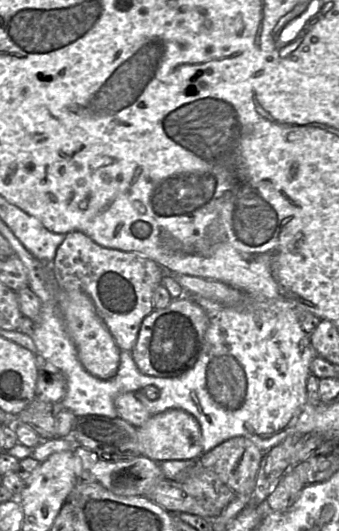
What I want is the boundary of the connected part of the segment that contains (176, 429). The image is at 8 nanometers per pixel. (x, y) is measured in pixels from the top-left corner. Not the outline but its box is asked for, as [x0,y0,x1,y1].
[137,409,203,462]

